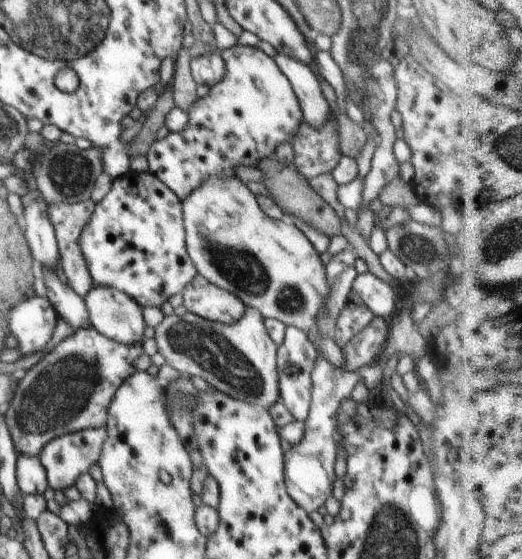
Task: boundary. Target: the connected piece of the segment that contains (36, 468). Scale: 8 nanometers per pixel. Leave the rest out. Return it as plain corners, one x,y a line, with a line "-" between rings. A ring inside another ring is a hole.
18,455
16,463
16,475
19,489
24,496
43,495
48,485
45,468
38,457

